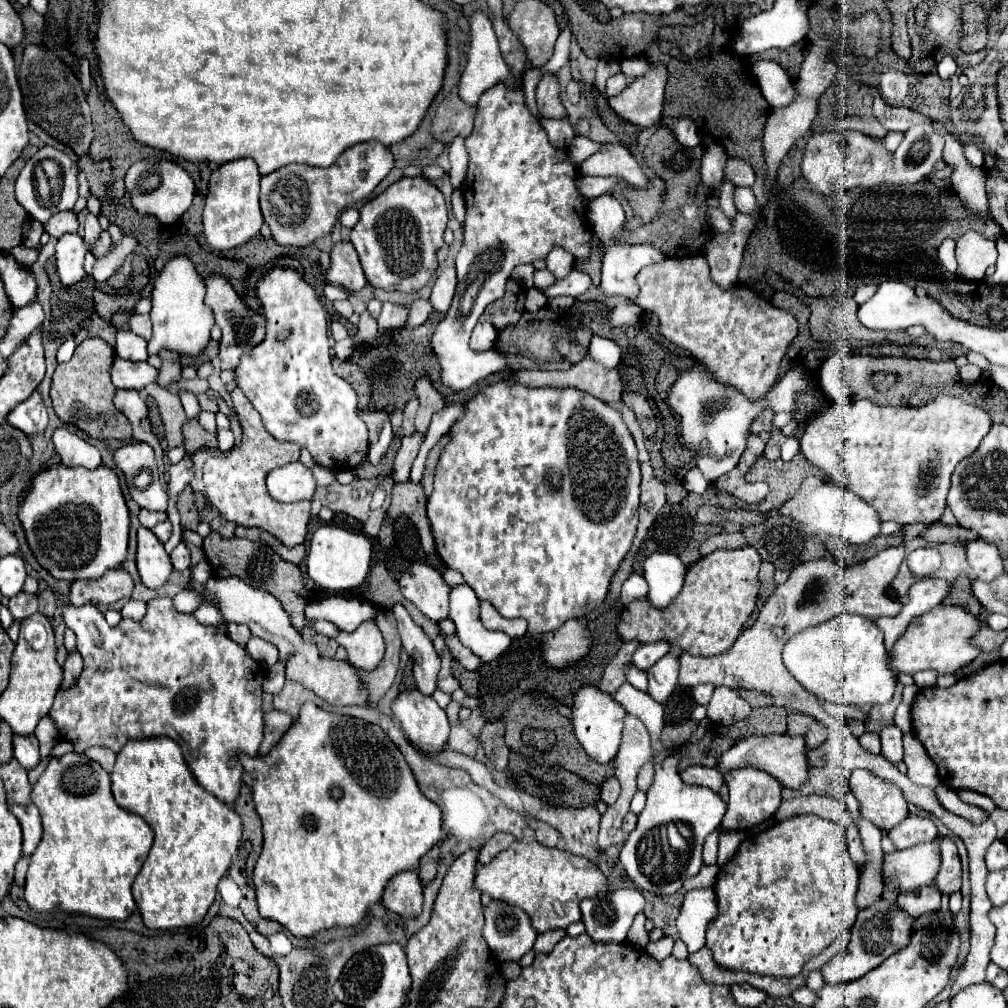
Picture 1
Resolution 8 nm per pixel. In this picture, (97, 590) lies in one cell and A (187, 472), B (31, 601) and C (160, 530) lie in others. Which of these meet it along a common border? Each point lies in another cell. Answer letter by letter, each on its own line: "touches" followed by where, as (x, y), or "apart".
A: apart
B: apart
C: apart

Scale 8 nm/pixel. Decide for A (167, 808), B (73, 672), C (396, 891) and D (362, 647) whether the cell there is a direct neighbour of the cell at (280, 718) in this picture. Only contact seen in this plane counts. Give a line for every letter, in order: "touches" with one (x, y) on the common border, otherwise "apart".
A: apart
B: apart
C: apart
D: apart

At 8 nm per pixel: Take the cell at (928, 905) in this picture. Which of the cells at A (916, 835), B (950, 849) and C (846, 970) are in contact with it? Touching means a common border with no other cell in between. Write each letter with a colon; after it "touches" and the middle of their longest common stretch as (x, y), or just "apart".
A: apart
B: touches (937, 889)
C: touches (905, 911)

